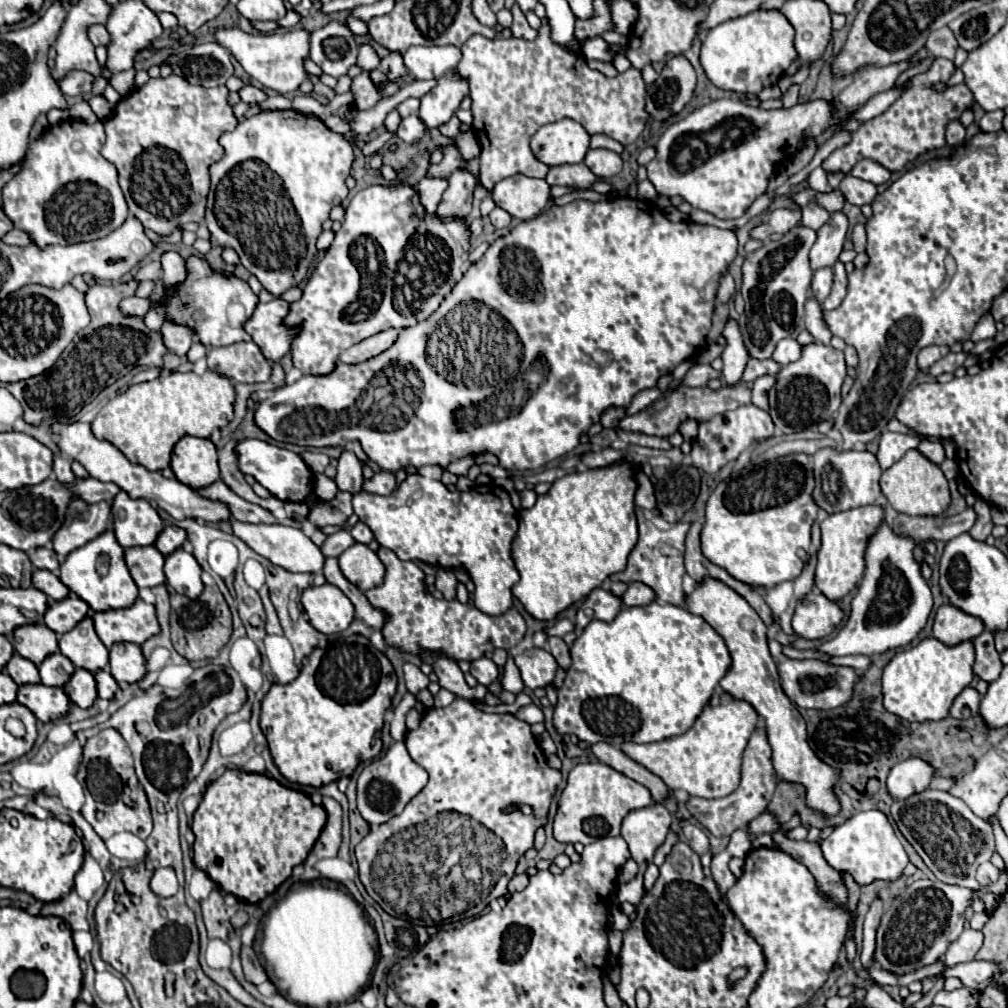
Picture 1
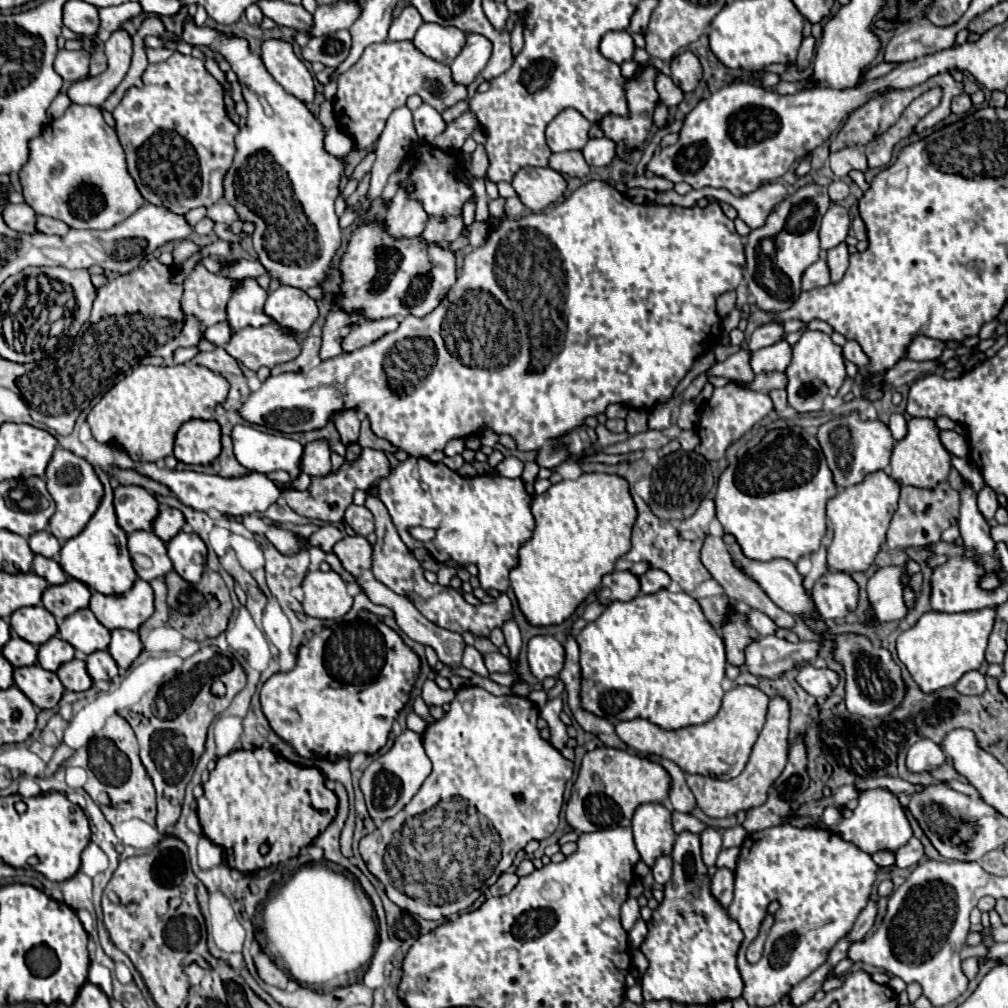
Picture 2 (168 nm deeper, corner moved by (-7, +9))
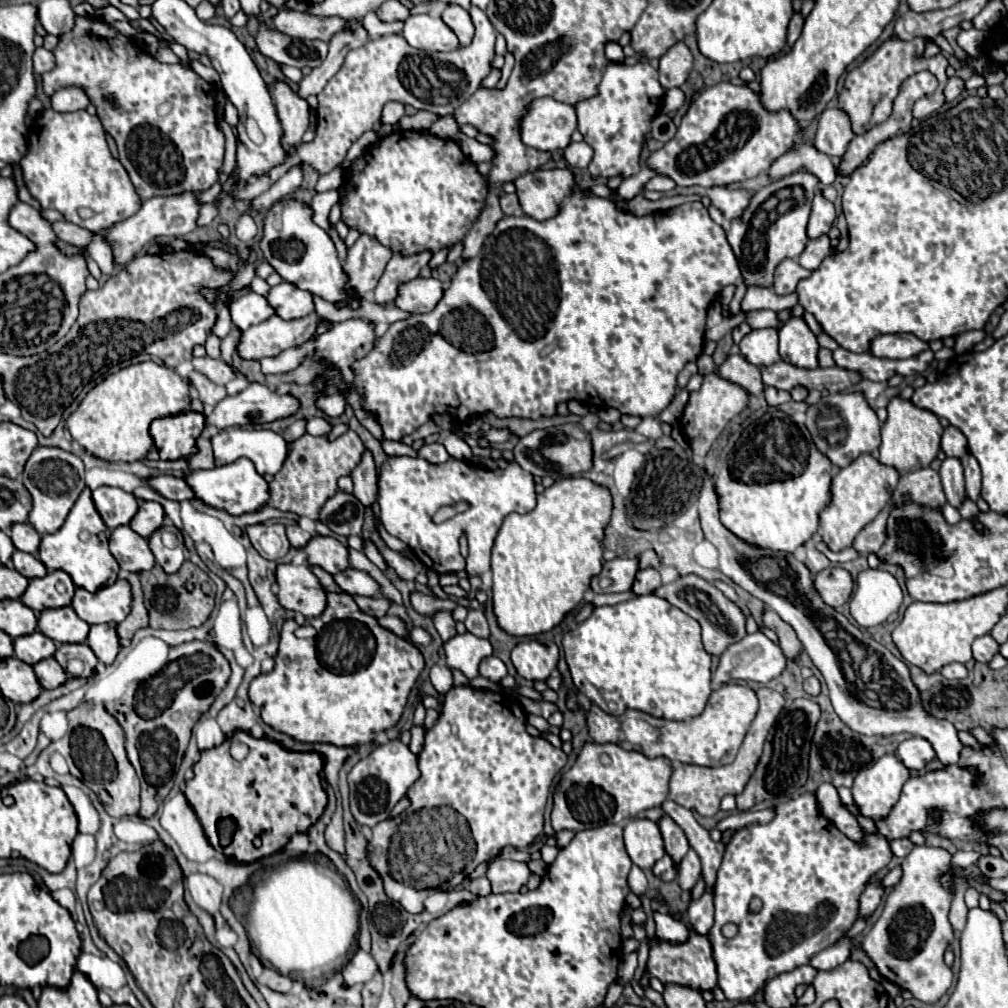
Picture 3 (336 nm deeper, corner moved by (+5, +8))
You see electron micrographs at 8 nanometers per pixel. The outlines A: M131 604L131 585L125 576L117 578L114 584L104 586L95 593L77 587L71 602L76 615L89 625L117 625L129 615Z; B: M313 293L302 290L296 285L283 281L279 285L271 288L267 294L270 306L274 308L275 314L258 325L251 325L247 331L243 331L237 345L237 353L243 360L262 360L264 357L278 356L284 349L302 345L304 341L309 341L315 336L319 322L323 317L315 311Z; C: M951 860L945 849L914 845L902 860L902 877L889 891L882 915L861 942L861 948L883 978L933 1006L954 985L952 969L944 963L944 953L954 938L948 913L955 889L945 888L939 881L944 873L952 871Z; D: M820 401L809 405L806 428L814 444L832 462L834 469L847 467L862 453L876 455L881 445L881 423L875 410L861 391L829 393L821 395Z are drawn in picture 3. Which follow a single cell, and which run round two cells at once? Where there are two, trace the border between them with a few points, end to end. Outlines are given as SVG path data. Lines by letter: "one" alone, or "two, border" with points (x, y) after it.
A: one
B: two, border (314, 311), (292, 319), (284, 319), (275, 314)
C: one
D: one

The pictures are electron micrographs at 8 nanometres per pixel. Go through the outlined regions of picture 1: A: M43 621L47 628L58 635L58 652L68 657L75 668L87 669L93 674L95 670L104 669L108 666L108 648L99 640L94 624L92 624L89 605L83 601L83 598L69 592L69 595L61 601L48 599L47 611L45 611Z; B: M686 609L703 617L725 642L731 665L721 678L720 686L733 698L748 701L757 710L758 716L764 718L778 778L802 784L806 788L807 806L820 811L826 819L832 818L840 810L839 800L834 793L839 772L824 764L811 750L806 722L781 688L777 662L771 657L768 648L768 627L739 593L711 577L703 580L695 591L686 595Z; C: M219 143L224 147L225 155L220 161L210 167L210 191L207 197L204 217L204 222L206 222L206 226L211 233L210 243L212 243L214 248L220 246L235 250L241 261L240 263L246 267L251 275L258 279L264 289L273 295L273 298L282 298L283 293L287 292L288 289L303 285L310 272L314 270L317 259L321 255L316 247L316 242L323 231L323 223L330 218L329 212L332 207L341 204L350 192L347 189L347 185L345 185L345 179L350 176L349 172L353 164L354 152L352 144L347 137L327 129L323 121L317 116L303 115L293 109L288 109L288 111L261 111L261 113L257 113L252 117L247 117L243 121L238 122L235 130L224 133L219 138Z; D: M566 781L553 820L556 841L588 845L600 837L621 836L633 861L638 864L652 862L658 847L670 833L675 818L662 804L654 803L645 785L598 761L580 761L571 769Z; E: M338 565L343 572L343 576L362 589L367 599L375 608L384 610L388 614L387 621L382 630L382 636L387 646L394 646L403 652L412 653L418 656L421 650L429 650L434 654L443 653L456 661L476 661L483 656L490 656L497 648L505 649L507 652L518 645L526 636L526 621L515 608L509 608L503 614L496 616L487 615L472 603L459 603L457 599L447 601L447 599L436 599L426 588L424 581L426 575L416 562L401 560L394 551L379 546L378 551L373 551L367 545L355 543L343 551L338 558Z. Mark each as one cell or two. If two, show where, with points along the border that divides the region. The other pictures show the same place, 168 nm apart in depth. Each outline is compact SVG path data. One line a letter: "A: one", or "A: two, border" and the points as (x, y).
A: two, border (90, 615), (84, 616), (69, 630), (58, 636)
B: one
C: one
D: two, border (653, 803), (651, 802), (646, 806), (631, 810), (622, 819), (619, 829), (620, 835)
E: two, border (376, 551), (376, 555), (384, 567), (382, 581), (364, 591)

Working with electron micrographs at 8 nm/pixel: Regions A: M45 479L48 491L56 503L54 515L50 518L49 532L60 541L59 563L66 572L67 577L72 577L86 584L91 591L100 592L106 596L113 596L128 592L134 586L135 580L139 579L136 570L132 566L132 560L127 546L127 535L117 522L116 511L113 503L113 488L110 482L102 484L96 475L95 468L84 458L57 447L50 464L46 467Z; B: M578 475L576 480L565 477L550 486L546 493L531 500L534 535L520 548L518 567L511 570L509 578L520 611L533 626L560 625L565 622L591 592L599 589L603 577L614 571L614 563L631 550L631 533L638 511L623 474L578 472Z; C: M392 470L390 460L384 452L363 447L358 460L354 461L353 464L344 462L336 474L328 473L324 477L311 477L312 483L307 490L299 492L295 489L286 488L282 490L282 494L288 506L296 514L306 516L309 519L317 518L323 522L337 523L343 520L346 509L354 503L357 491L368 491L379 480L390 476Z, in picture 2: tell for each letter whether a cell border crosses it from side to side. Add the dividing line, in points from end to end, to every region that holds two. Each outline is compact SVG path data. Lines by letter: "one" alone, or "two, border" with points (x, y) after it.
A: two, border (103, 485), (103, 496), (87, 524), (62, 545)
B: one
C: one

